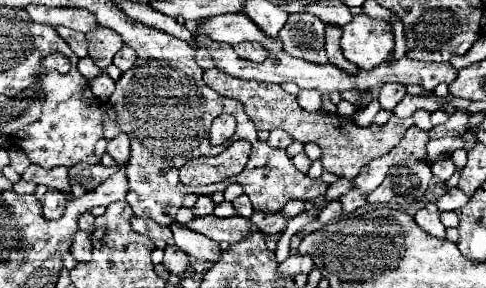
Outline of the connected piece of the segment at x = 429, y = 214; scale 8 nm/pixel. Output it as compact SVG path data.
M428 203L424 209L420 209L420 211L414 215L414 221L416 221L418 227L424 229L428 235L446 239L446 227L442 225L440 215L438 215L438 207L436 207L434 203Z

